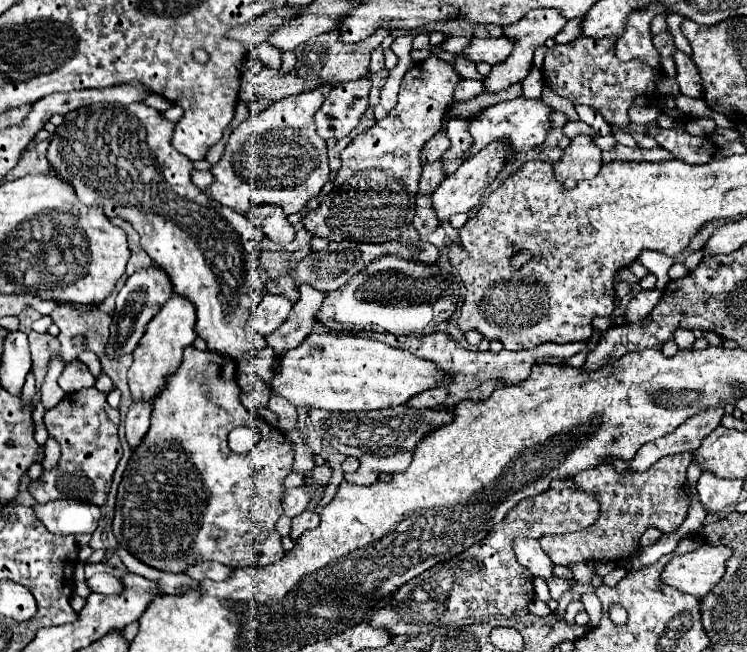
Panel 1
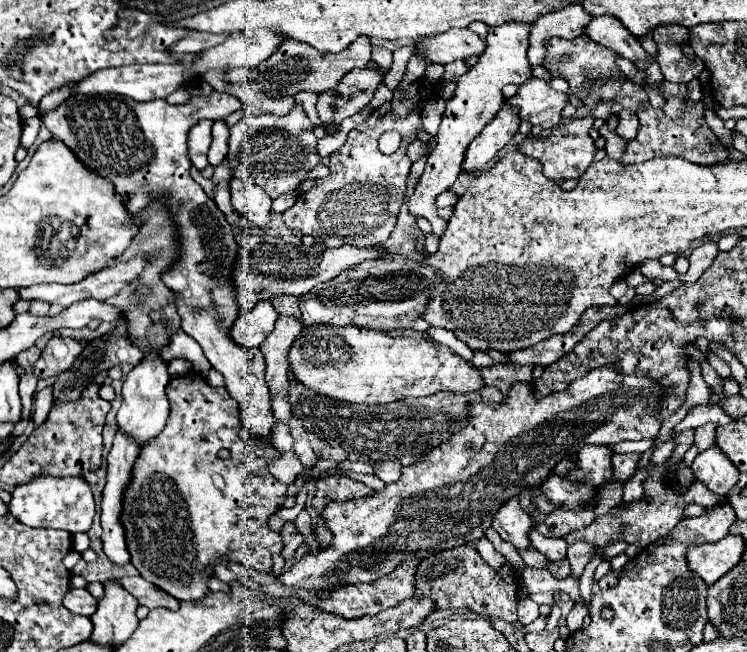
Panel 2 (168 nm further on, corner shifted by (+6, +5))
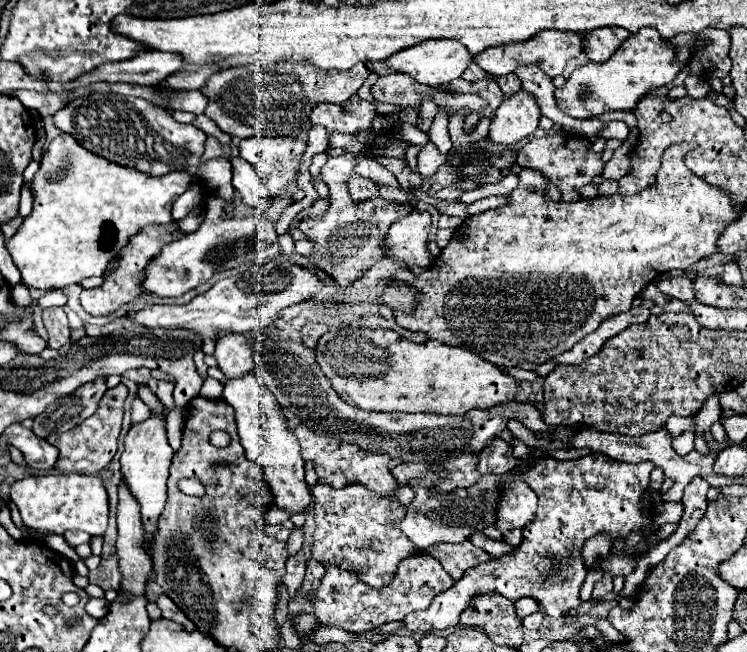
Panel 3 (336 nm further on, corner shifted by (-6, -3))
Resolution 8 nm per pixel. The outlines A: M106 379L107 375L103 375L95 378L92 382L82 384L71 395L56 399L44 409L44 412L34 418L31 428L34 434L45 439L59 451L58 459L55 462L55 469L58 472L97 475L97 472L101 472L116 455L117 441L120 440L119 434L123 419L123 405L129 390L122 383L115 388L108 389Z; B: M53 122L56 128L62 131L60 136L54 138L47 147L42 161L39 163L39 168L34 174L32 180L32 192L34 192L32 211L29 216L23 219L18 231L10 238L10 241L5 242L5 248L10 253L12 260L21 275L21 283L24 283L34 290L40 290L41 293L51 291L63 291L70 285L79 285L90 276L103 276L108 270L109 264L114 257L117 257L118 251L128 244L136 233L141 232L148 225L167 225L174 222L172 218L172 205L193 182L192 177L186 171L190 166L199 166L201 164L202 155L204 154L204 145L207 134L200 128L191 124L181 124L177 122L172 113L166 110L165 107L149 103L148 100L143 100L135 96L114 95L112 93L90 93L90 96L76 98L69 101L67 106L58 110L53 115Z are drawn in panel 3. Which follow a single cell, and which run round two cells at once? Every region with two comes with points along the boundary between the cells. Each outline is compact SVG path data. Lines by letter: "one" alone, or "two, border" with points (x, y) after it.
A: two, border (108, 389), (101, 396), (96, 409), (85, 419), (66, 431), (51, 434), (45, 439)
B: two, border (62, 133), (69, 133), (84, 148), (101, 157), (154, 177), (169, 171), (185, 171)

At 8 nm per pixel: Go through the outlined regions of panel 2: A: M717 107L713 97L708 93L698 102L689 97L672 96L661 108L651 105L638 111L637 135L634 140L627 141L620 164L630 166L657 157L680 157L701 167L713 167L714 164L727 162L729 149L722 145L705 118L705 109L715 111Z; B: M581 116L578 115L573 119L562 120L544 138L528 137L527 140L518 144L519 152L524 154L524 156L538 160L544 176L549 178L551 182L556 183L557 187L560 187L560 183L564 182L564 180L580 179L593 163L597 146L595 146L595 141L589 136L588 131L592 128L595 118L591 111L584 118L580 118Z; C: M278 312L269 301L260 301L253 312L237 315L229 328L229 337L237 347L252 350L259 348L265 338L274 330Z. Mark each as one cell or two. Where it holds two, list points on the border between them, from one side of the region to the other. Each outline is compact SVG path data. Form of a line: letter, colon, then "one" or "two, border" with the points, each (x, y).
A: one
B: one
C: one

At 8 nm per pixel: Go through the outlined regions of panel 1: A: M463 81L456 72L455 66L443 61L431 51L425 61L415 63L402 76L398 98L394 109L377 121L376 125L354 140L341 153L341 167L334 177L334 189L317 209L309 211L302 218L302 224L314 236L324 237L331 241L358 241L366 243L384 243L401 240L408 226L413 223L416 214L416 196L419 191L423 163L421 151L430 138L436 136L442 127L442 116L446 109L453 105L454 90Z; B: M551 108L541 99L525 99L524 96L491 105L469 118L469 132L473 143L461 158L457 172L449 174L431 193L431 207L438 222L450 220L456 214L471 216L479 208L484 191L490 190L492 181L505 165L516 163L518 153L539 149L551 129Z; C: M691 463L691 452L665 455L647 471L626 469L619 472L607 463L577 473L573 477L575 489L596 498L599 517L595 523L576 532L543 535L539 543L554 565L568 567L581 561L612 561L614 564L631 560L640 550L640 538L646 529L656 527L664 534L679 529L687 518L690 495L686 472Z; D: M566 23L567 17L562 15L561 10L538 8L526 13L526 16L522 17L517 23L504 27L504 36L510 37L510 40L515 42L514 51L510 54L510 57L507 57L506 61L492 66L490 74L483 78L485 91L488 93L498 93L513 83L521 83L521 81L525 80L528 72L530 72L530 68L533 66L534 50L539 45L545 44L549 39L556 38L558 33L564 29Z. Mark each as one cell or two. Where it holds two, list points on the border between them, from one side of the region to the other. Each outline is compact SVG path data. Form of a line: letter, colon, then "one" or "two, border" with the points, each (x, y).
A: one
B: two, border (461, 162), (486, 145), (503, 140), (508, 147), (505, 164)
C: one
D: one

